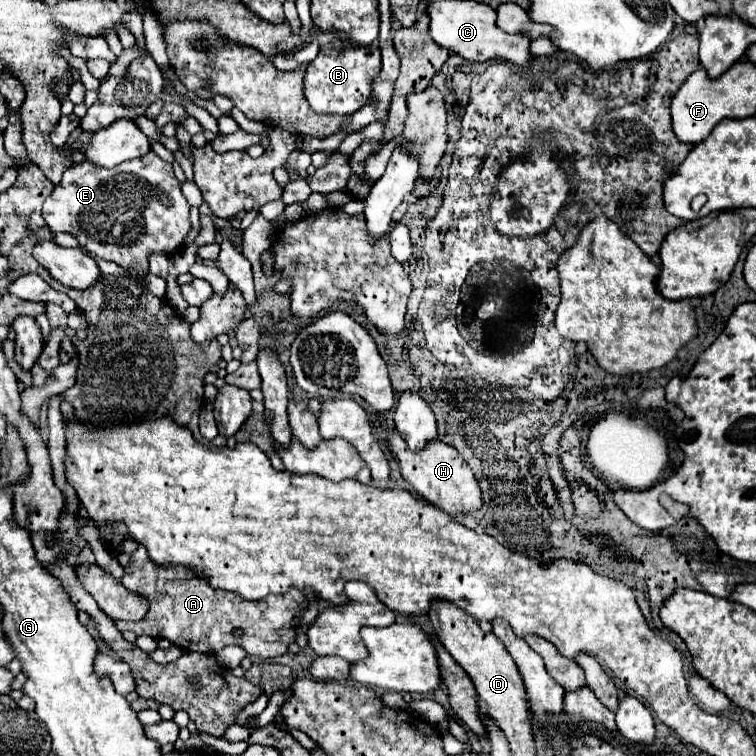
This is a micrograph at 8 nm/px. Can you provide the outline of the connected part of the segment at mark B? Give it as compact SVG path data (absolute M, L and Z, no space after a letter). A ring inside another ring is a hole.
M330 38L326 44L320 46L318 56L306 68L304 96L306 96L308 104L314 108L314 112L318 112L318 114L350 116L356 110L360 110L372 98L372 78L380 72L380 68L382 68L380 48L376 48L376 46L356 46L356 48L352 48L352 44L344 44L344 40L340 40L340 38Z

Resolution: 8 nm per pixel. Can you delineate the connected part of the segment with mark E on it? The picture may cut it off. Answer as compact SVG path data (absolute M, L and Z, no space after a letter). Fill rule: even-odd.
M148 152L110 170L94 168L88 162L68 168L44 202L42 214L50 230L72 234L90 256L114 262L126 270L148 272L150 254L172 258L184 248L184 240L192 228L188 210L190 206L172 166L158 154ZM132 178L142 184L132 184Z

